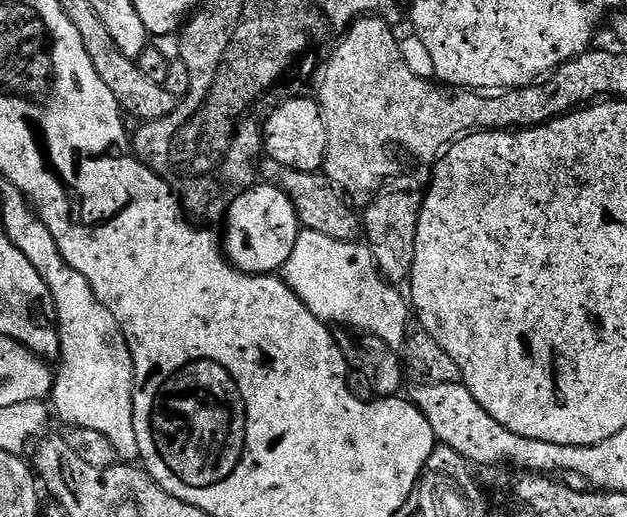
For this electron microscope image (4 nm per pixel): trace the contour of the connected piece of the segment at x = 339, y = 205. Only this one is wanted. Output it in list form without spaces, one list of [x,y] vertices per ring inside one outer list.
[[[266,157],[260,163],[259,178],[262,183],[279,188],[289,197],[304,229],[320,232],[323,236],[331,236],[331,240],[343,240],[344,242],[354,241],[358,237],[358,211],[356,214],[344,202],[346,199],[342,197],[337,187],[325,177],[324,173],[299,172],[295,168],[287,168],[283,164],[279,164],[274,158]]]

